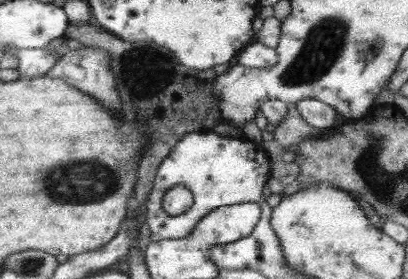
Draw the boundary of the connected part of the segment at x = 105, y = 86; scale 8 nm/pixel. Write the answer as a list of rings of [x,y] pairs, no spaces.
[[[83,46],[78,50],[65,49],[59,54],[54,66],[46,73],[47,77],[59,78],[66,84],[81,89],[83,93],[95,97],[99,103],[103,103],[111,111],[121,111],[122,99],[119,99],[115,73],[112,70],[112,57],[109,52],[95,46]]]

